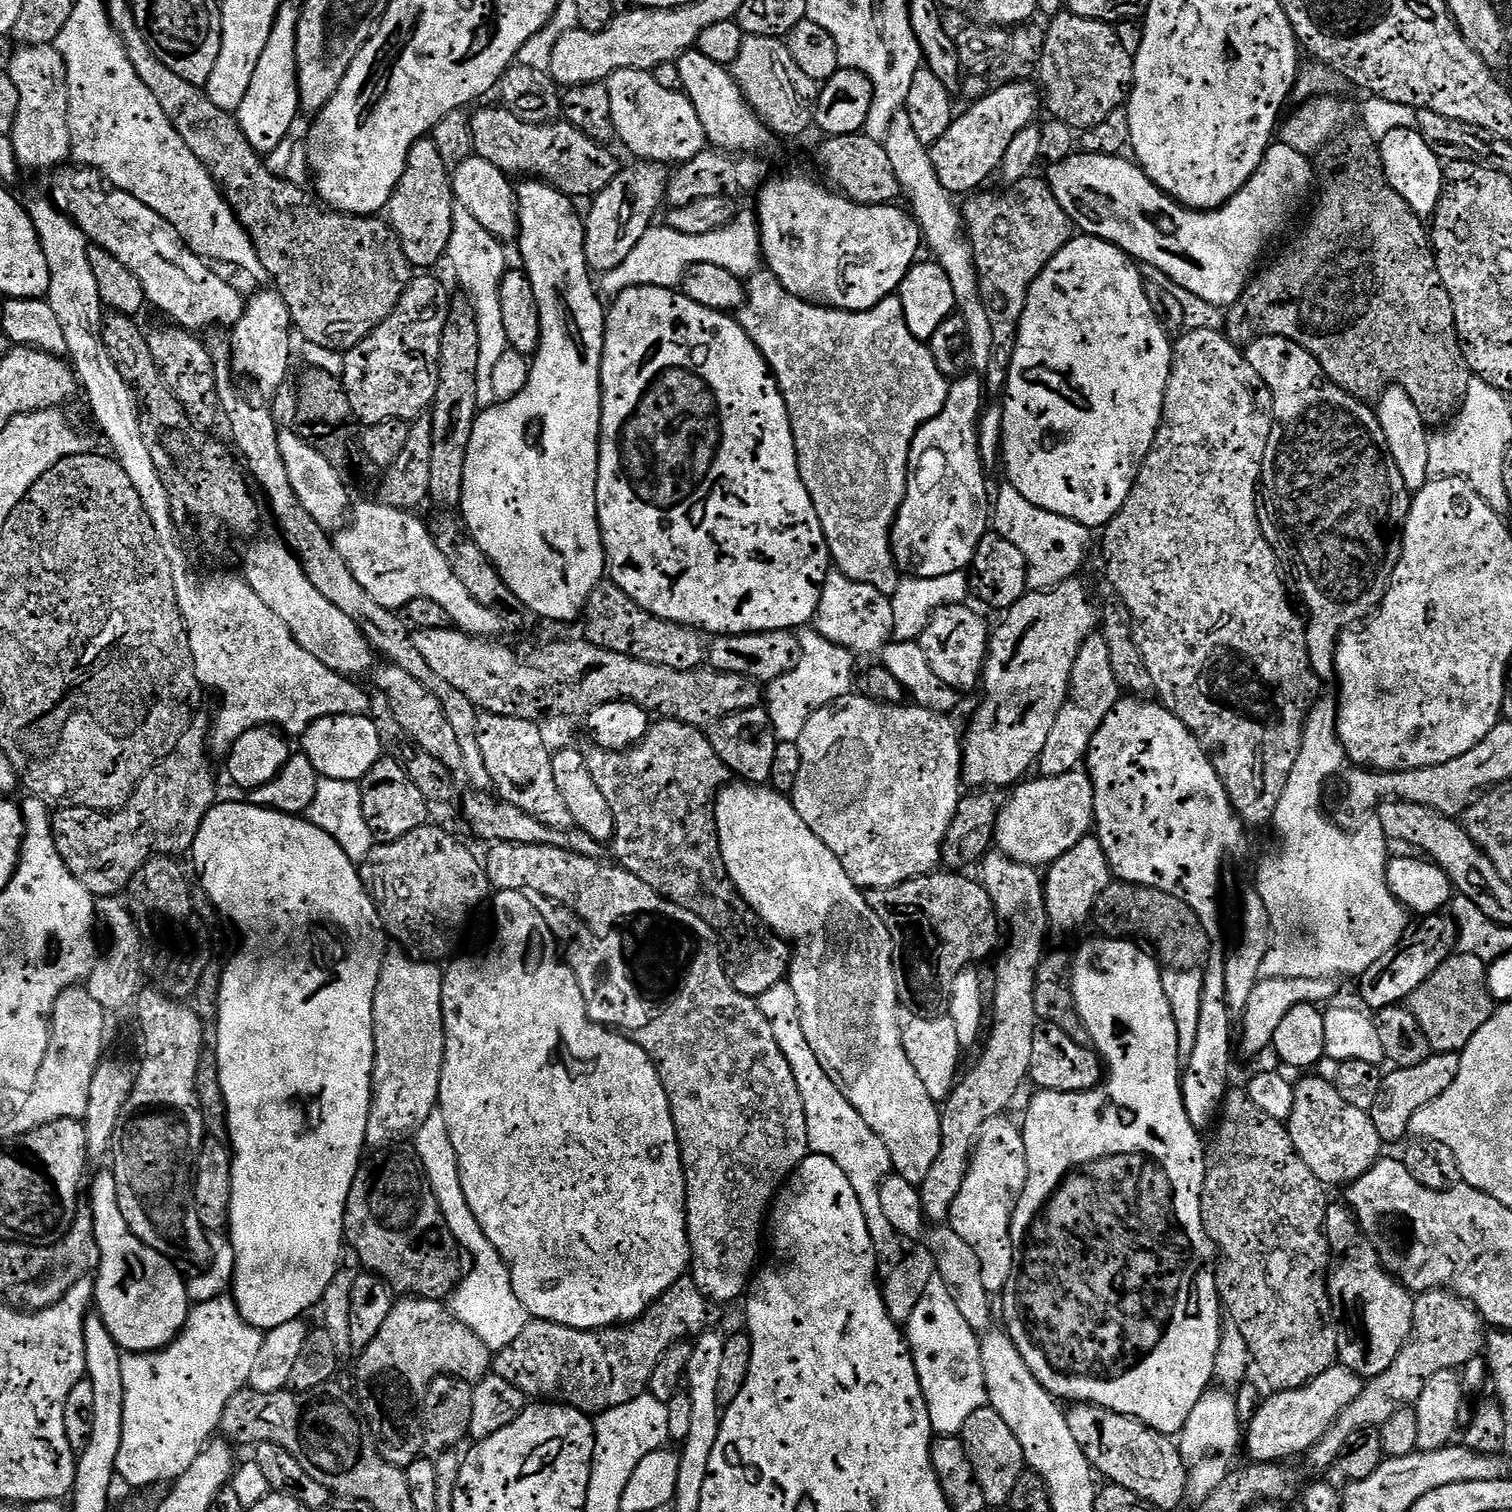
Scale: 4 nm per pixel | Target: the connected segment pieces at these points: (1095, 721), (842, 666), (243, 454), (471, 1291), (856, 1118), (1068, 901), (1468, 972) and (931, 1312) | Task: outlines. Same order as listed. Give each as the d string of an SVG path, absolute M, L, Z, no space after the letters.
M1103 634L1088 636L1078 650L1078 658L1074 658L1068 700L1062 706L1062 710L1058 710L1058 718L1054 718L1050 738L1046 738L1046 746L1042 746L1042 754L1038 761L1039 775L1061 776L1077 771L1085 763L1090 742L1094 734L1098 734L1098 726L1102 726L1106 714L1110 714L1112 707L1121 698L1122 685L1114 678L1114 662L1106 638Z
M814 630L801 631L799 638L802 658L798 658L798 666L794 666L790 674L782 674L782 678L772 681L766 688L768 717L776 731L777 741L799 741L802 730L806 730L806 722L819 708L835 704L853 691L852 667L857 657L849 648L822 638L822 634Z
M213 351L212 361L216 371L216 393L220 399L219 411L223 419L224 416L228 419L228 432L233 440L231 443L247 475L249 477L252 475L260 483L260 488L268 499L268 508L272 511L277 526L280 527L279 535L283 543L287 544L288 549L300 560L302 570L306 578L310 578L314 590L318 590L322 598L334 602L334 606L338 606L338 610L342 610L342 614L346 614L346 618L350 618L350 622L358 626L360 632L367 637L379 655L380 652L384 655L383 659L387 663L398 666L398 670L406 670L406 674L412 675L413 678L418 678L418 682L422 682L422 686L426 686L426 690L430 690L430 694L438 698L446 718L450 718L450 726L458 738L458 747L462 749L463 775L468 775L468 780L472 783L471 787L475 791L487 793L492 788L492 779L486 771L486 762L482 762L482 750L478 747L477 708L472 705L470 698L466 698L466 694L461 694L459 690L454 690L454 686L450 686L450 682L438 678L438 674L434 674L434 669L424 661L422 654L418 654L418 646L414 646L412 632L409 625L404 623L403 615L382 606L382 602L374 602L374 598L366 594L366 590L358 583L358 578L354 578L350 566L346 566L346 558L338 554L333 537L325 532L322 526L318 526L318 522L314 522L314 518L306 514L306 506L298 502L298 494L294 494L294 486L290 486L290 478L286 475L286 464L282 462L281 429L277 428L274 422L271 407L267 403L259 404L258 401L251 400L236 385L237 377L234 375L227 351Z
M439 1110L432 1112L430 1118L422 1122L414 1137L414 1147L418 1158L424 1163L424 1176L432 1188L434 1198L438 1198L438 1206L448 1223L448 1229L454 1234L461 1249L467 1255L468 1252L472 1255L472 1269L469 1272L467 1269L460 1285L450 1297L451 1315L461 1320L489 1350L510 1346L510 1342L514 1342L514 1338L518 1338L518 1334L522 1334L524 1327L529 1324L530 1317L522 1302L518 1302L518 1294L514 1294L507 1264L490 1238L482 1234L482 1226L478 1226L478 1218L474 1218L474 1210L470 1210L470 1202L466 1202L466 1194L462 1194L458 1158L454 1154L454 1146L450 1146L446 1118L442 1118Z
M786 982L775 984L766 990L766 994L759 996L758 1003L762 1014L766 1014L766 1022L770 1022L770 1030L774 1030L778 1050L786 1054L786 1062L790 1062L790 1070L794 1070L794 1082L798 1082L798 1094L802 1094L802 1106L806 1110L809 1149L815 1155L838 1162L838 1166L842 1166L842 1174L850 1178L850 1186L854 1186L854 1194L858 1194L858 1202L862 1202L862 1214L866 1214L866 1226L874 1242L876 1275L881 1281L890 1278L898 1262L902 1262L906 1255L905 1241L898 1230L890 1226L880 1201L880 1187L888 1176L893 1175L890 1154L884 1144L867 1144L864 1141L866 1129L862 1114L848 1104L848 1099L840 1093L838 1086L834 1086L822 1066L818 1066L818 1058L814 1058L814 1050L810 1050L810 1042L806 1042L806 1034L802 1034L800 1011L796 1008L794 990L790 985Z
M1095 835L1083 836L1074 847L1066 850L1062 858L1047 865L1044 881L1044 897L1048 911L1048 923L1060 932L1072 932L1093 919L1098 898L1104 895L1108 885L1113 883L1112 868Z
M1456 952L1408 997L1406 1007L1418 1018L1426 1038L1430 1038L1433 1053L1463 1052L1470 1038L1490 1022L1494 1001L1488 989L1488 969L1489 965L1480 958Z
M933 1283L922 1294L918 1310L908 1319L906 1339L912 1347L914 1366L926 1406L930 1410L930 1422L936 1436L960 1436L970 1414L988 1404L988 1391L984 1388L980 1336L962 1318L954 1298L942 1283Z

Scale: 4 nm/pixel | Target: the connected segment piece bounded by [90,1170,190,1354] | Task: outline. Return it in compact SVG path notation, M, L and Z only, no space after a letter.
M104 1170L93 1178L90 1211L100 1255L100 1267L94 1273L94 1308L106 1322L110 1338L114 1338L121 1353L157 1353L167 1348L183 1332L190 1311L188 1285L185 1277L180 1277L181 1269L150 1250L126 1226L111 1171Z

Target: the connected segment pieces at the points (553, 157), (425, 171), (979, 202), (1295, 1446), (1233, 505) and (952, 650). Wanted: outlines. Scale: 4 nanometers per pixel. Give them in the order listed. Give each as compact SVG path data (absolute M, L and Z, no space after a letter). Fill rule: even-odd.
M503 106L495 107L477 107L475 109L477 112L471 113L472 151L486 162L490 162L490 166L498 166L498 170L502 170L509 178L520 176L519 178L543 180L545 184L551 184L559 192L573 198L579 198L579 196L591 198L597 196L602 190L606 190L606 186L610 186L611 180L615 178L618 171L618 164L612 157L613 149L611 147L586 138L586 134L582 134L582 130L578 130L566 122L531 124L514 118L514 114L510 114L510 110L506 110Z
M430 138L418 141L406 158L406 170L402 178L398 178L398 186L394 186L394 194L386 209L386 220L396 232L402 252L413 269L432 270L439 260L447 257L455 204L450 169L446 162L442 162L438 146L434 146Z
M1029 178L1009 187L1008 192L977 191L962 204L964 226L972 243L978 286L986 315L992 327L992 343L996 349L986 369L989 393L1005 391L1008 365L1016 349L1022 310L1034 278L1066 246L1074 235L1074 225L1066 210L1058 206L1058 198L1050 190L1047 179ZM988 375L988 376L987 376ZM992 391L992 392L991 392Z
M1333 1366L1302 1388L1286 1390L1285 1392L1273 1391L1272 1397L1253 1414L1252 1421L1249 1424L1247 1421L1246 1435L1242 1440L1246 1452L1248 1448L1247 1459L1258 1464L1275 1464L1291 1461L1288 1460L1291 1456L1303 1457L1331 1430L1336 1419L1360 1397L1365 1385L1365 1381L1357 1372L1352 1372L1343 1366Z
M1188 330L1173 343L1172 369L1166 386L1166 398L1162 406L1162 418L1156 431L1156 437L1144 465L1136 476L1134 486L1118 514L1103 529L1104 556L1108 559L1108 580L1116 587L1115 595L1132 611L1132 629L1138 650L1146 662L1146 670L1152 679L1151 687L1156 688L1159 703L1174 714L1196 736L1212 759L1214 770L1226 790L1232 803L1232 809L1244 821L1249 829L1271 825L1274 810L1278 810L1278 798L1290 782L1294 762L1304 737L1304 723L1308 711L1318 699L1321 691L1317 669L1308 653L1305 621L1295 612L1293 601L1288 599L1288 590L1284 586L1284 576L1280 564L1276 561L1276 552L1270 541L1260 529L1260 512L1256 509L1256 488L1261 487L1262 462L1266 454L1266 442L1270 442L1272 429L1272 399L1270 390L1254 366L1246 359L1243 351L1228 339L1223 331Z
M967 603L947 604L939 608L928 620L926 630L919 638L922 654L934 669L934 674L946 682L957 694L964 694L981 683L984 675L984 662L988 658L990 624L983 620Z

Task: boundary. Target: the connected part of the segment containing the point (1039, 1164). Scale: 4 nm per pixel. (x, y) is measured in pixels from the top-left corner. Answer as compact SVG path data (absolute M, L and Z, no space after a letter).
M1099 939L1086 941L1077 952L1074 952L1072 985L1074 986L1074 1002L1078 1006L1078 1014L1082 1018L1086 1030L1092 1036L1092 1044L1098 1049L1101 1061L1106 1065L1106 1075L1102 1081L1102 1086L1092 1089L1091 1092L1045 1092L1040 1090L1035 1093L1037 1096L1028 1104L1028 1113L1025 1114L1024 1120L1022 1119L1022 1131L1026 1142L1028 1178L1026 1186L1020 1192L1020 1199L1016 1201L1016 1207L1012 1212L1012 1242L1016 1249L1016 1267L1013 1268L1012 1277L1008 1280L1008 1285L1004 1287L1002 1293L1002 1299L1004 1299L1004 1321L1002 1321L1002 1324L1009 1338L1014 1342L1018 1354L1022 1354L1026 1366L1030 1366L1030 1374L1034 1374L1034 1378L1038 1378L1038 1382L1042 1387L1051 1396L1056 1397L1057 1401L1065 1402L1064 1400L1068 1400L1067 1402L1078 1404L1093 1404L1099 1408L1110 1410L1114 1414L1133 1416L1135 1420L1140 1420L1147 1428L1153 1428L1172 1438L1183 1430L1186 1418L1190 1418L1190 1410L1194 1410L1194 1406L1198 1406L1198 1402L1204 1396L1204 1393L1209 1391L1211 1384L1208 1383L1213 1383L1214 1362L1218 1354L1218 1342L1220 1341L1222 1327L1222 1305L1220 1295L1216 1289L1218 1253L1215 1244L1208 1236L1206 1226L1202 1222L1202 1190L1204 1189L1206 1144L1205 1141L1200 1141L1200 1138L1202 1138L1201 1133L1191 1124L1190 1118L1187 1117L1186 1106L1183 1104L1183 1094L1181 1092L1182 1057L1178 1046L1178 1026L1174 1024L1174 1010L1170 1010L1170 998L1166 998L1164 972L1161 965L1151 952L1144 951L1138 944L1132 944L1128 940Z

